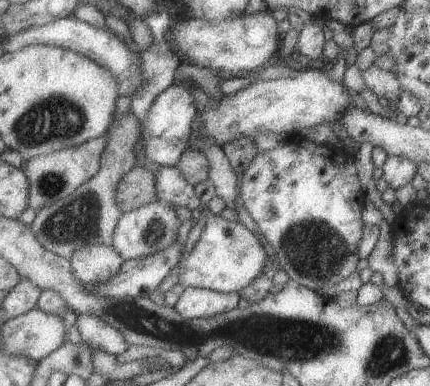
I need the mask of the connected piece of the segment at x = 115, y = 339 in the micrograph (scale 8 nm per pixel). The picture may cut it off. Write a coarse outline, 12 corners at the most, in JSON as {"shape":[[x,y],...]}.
{"shape":[[78,315],[77,329],[94,350],[116,356],[130,347],[96,315]]}

